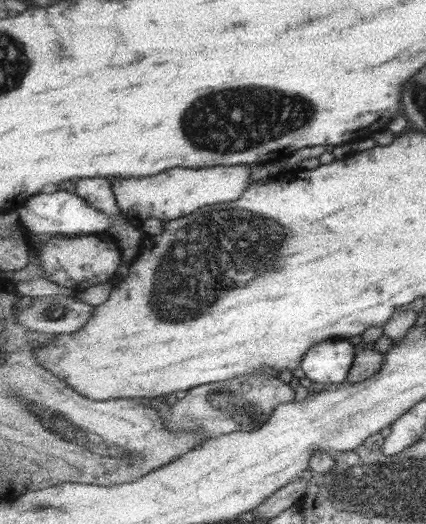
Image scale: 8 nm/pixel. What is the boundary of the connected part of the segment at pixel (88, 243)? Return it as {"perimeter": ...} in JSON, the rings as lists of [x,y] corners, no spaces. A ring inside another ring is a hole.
{"perimeter":[[[109,233],[68,239],[53,236],[40,248],[38,260],[42,267],[42,277],[81,293],[91,286],[104,284],[116,278],[117,269],[121,267],[122,251]]]}

